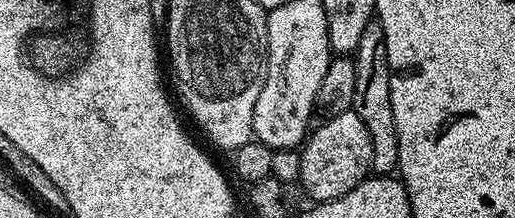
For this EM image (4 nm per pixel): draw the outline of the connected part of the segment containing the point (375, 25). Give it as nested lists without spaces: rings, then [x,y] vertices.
[[[372,20],[361,35],[361,44],[353,55],[357,72],[357,92],[354,112],[361,116],[365,128],[369,128],[369,140],[373,140],[373,160],[371,169],[376,175],[391,176],[399,169],[399,141],[397,124],[393,120],[393,100],[391,99],[391,69],[385,48],[385,32],[378,20]]]

